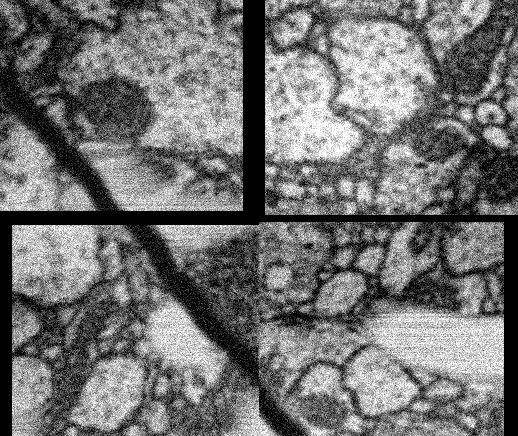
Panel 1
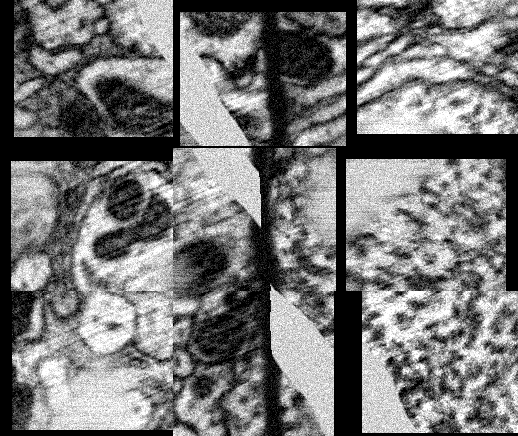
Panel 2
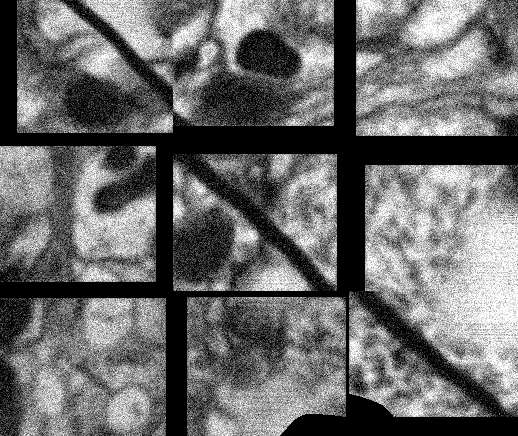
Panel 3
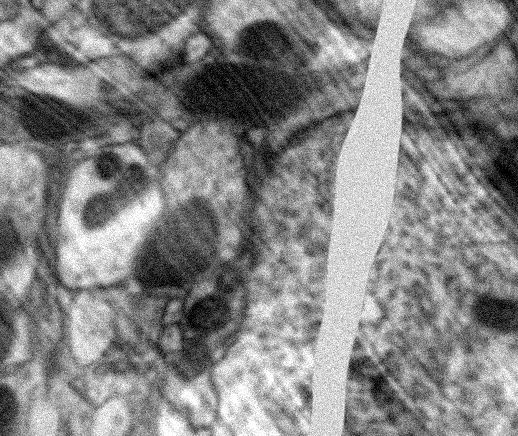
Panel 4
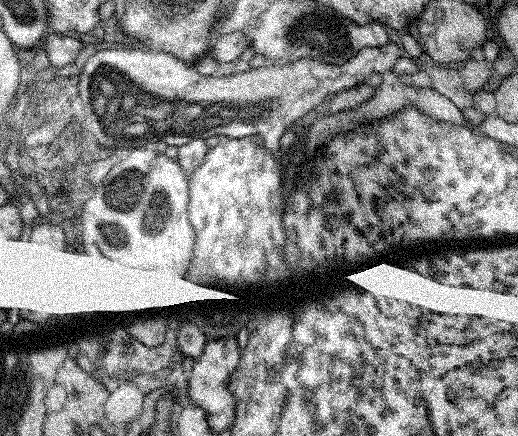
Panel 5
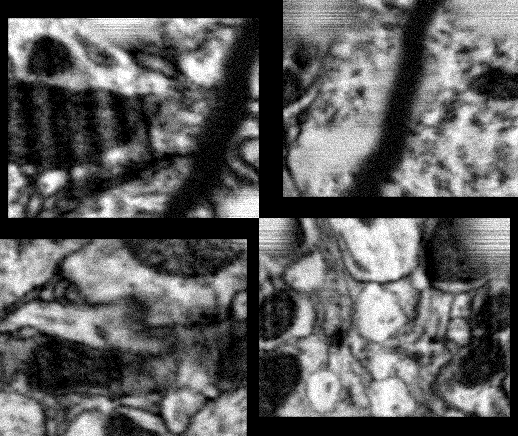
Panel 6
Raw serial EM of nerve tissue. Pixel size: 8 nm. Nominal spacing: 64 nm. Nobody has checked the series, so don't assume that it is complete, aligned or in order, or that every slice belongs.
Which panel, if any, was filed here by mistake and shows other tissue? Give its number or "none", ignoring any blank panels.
1

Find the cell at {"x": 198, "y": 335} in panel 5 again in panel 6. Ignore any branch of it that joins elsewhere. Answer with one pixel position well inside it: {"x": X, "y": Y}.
{"x": 458, "y": 330}

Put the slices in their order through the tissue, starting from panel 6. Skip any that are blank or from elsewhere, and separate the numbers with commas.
6, 4, 3, 2, 5

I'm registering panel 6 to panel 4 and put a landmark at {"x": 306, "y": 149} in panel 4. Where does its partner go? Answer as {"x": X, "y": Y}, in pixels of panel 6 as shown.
{"x": 126, "y": 193}

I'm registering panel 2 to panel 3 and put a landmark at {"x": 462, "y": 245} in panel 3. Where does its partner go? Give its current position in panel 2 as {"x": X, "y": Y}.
{"x": 460, "y": 192}

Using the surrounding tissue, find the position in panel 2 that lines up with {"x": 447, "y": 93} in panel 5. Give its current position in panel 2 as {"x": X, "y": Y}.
{"x": 465, "y": 52}

